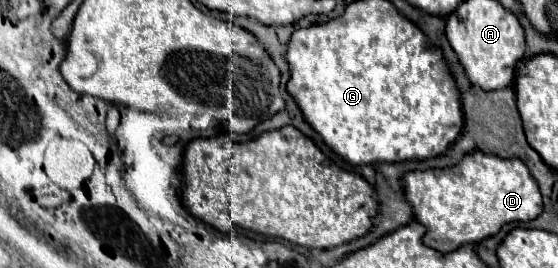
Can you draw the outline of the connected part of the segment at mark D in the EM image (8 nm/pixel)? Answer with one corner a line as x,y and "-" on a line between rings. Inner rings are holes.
480,150
464,154
462,162
446,168
428,168
406,172
402,176
402,188
408,204
414,210
414,218
426,226
424,244
438,252
452,252
462,244
474,244
488,236
494,236
506,222
528,222
542,212
542,194
538,184
530,176
528,168
520,158
498,158
482,154

